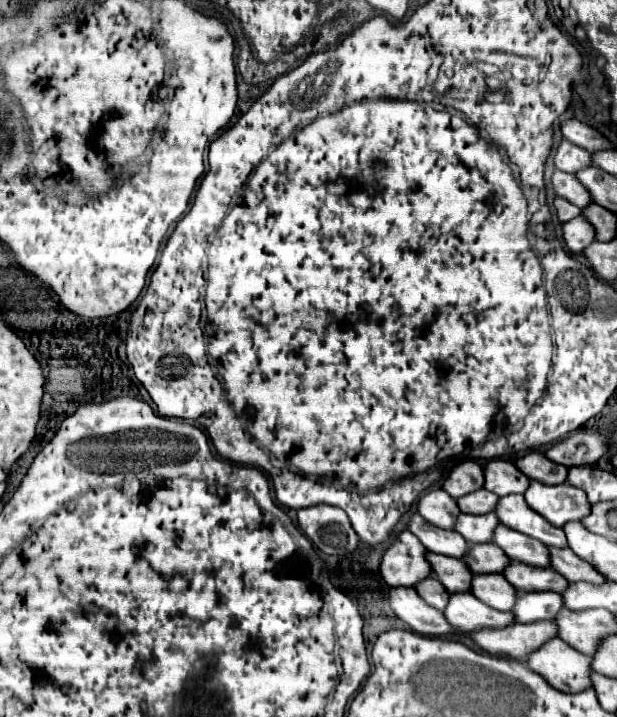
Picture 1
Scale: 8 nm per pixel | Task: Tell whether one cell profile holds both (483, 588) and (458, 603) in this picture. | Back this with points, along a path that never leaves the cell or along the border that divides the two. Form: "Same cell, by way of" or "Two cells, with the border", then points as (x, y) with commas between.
Two cells, with the border (471, 591), (473, 593), (473, 596), (476, 596), (479, 600), (482, 600), (485, 604), (488, 604), (491, 608), (494, 608), (495, 610), (513, 611)

